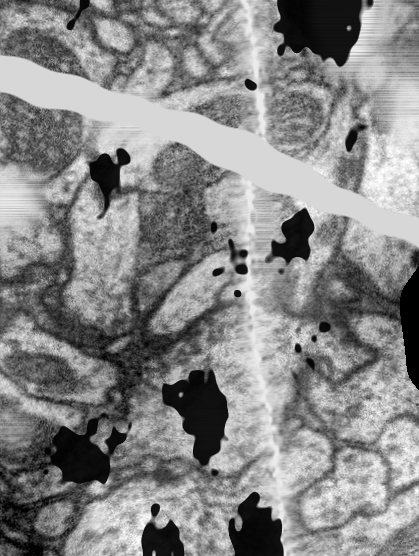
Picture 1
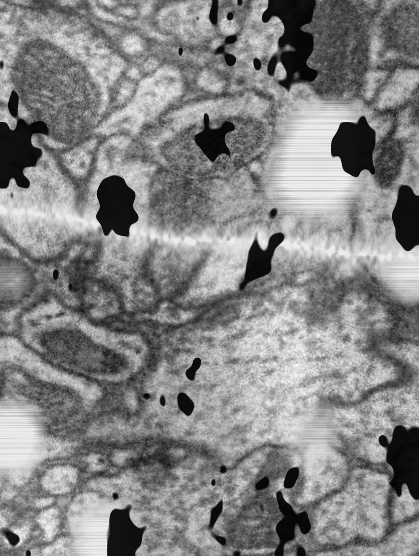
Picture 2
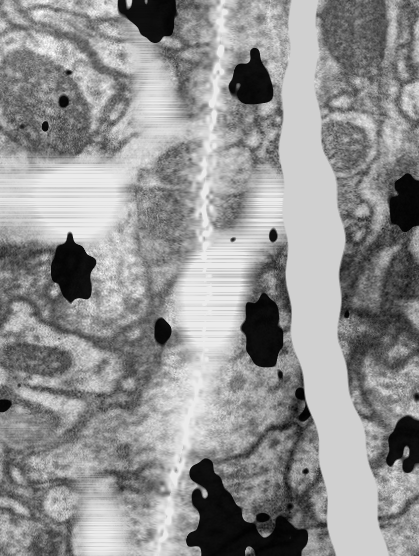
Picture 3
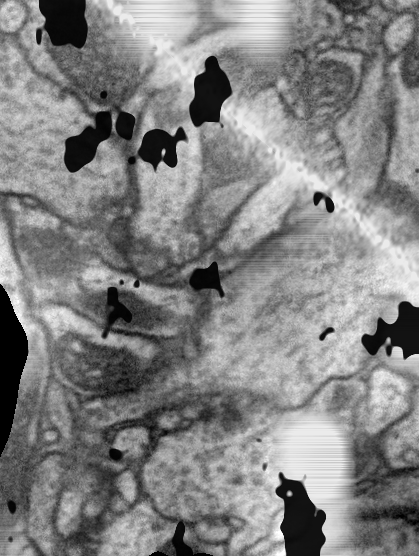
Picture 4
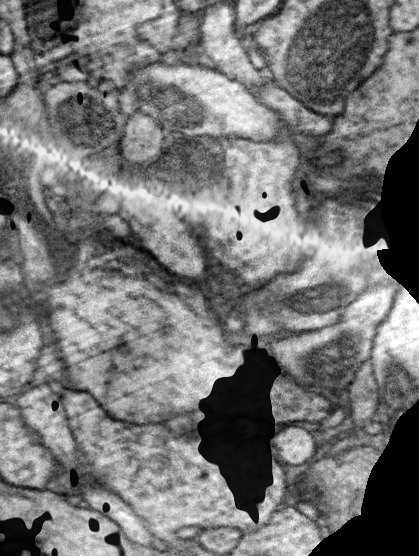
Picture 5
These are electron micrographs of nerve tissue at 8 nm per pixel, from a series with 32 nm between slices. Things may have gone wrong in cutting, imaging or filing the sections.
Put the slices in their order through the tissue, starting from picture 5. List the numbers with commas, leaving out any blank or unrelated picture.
5, 3, 1, 4, 2

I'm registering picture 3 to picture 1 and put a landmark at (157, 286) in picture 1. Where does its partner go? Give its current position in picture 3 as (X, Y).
(166, 273)

